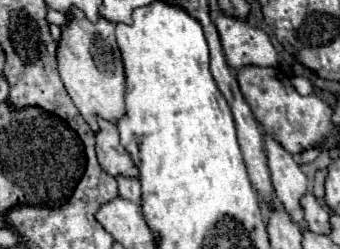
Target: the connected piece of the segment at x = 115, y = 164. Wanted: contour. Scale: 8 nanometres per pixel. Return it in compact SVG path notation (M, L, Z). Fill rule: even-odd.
M98 118L98 126L100 130L96 132L96 154L100 166L112 176L138 176L138 168L118 142L116 124Z

